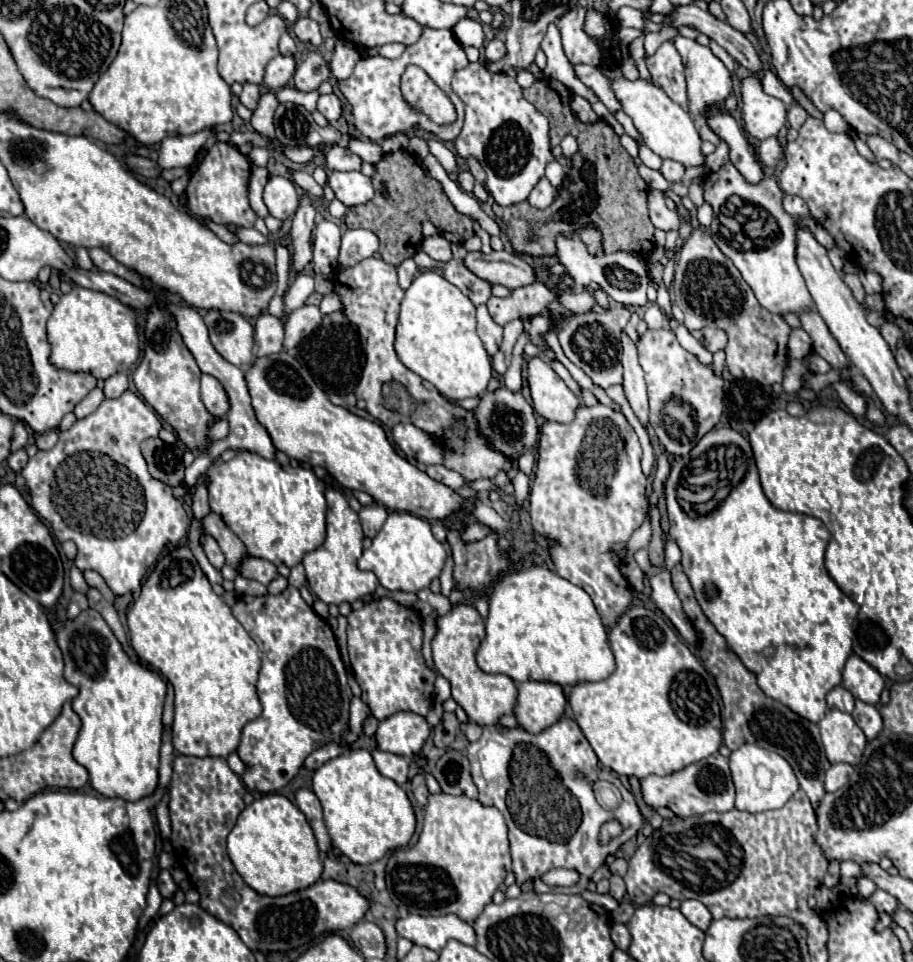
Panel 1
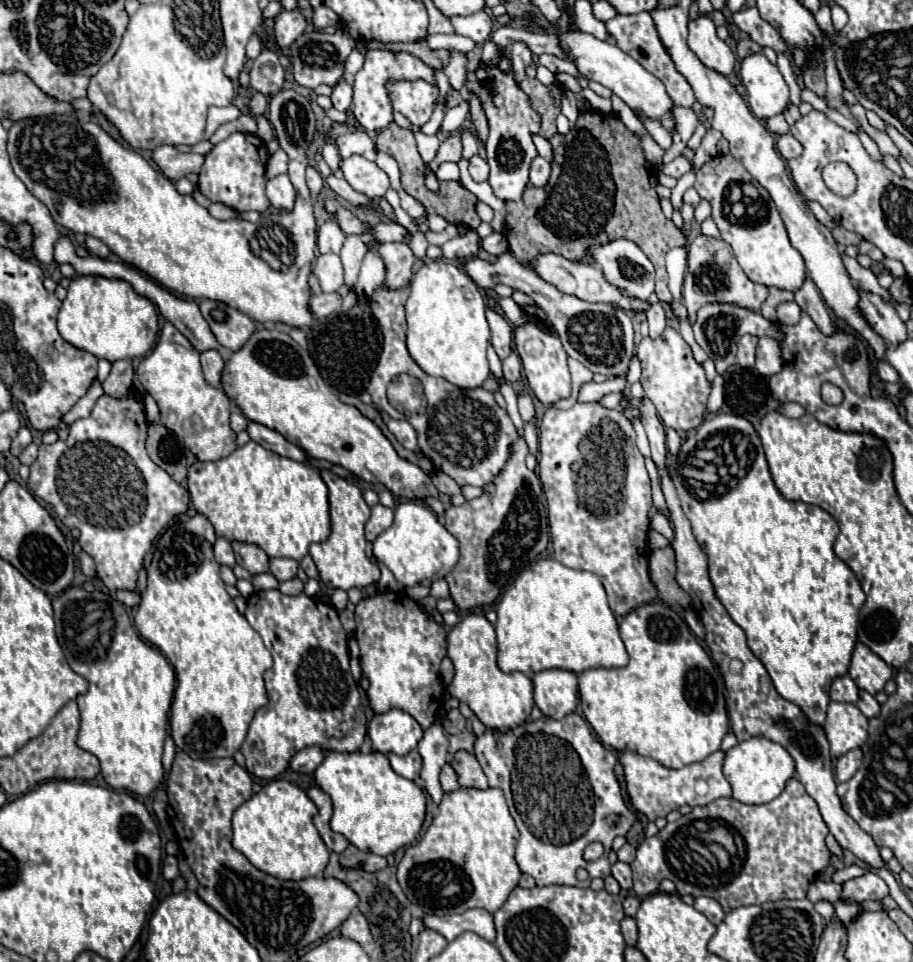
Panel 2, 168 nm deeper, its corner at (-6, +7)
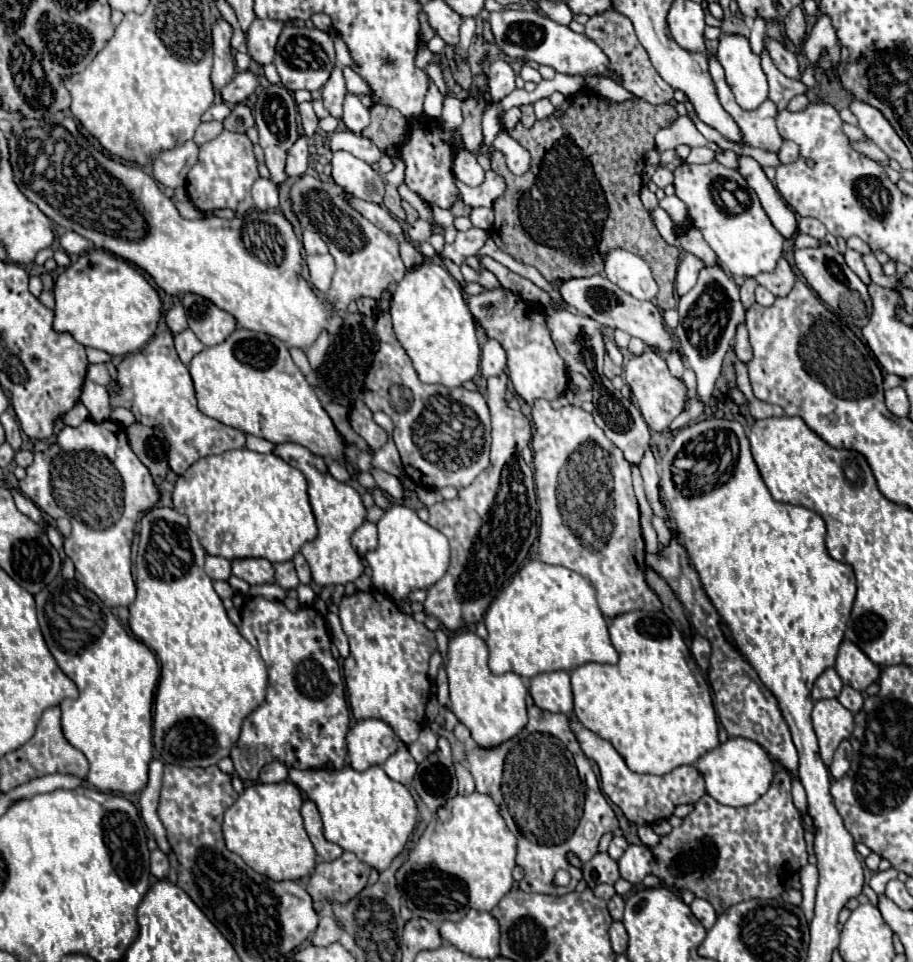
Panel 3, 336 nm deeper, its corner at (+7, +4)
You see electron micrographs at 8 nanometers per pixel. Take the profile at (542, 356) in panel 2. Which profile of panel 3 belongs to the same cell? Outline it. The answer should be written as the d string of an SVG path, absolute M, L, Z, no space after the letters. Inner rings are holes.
M499 286L493 290L483 290L477 296L467 296L467 306L477 324L485 330L487 338L497 340L507 352L507 368L509 378L515 386L515 392L527 402L533 404L537 398L553 400L567 390L569 378L565 370L565 362L559 356L541 306L525 302L519 294Z

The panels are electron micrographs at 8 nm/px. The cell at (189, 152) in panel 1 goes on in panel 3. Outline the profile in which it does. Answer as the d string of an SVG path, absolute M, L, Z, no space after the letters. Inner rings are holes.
M219 102L219 104L213 104L205 114L203 114L203 122L211 122L211 120L217 120L217 122L223 122L227 116L231 114L231 110L229 110L229 106L227 104L223 104L223 102Z

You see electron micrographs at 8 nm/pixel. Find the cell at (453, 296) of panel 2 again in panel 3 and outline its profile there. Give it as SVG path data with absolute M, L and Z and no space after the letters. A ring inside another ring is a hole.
M423 262L409 270L391 296L391 318L397 340L413 360L421 382L449 388L473 380L479 372L479 340L463 298L461 284L441 266Z

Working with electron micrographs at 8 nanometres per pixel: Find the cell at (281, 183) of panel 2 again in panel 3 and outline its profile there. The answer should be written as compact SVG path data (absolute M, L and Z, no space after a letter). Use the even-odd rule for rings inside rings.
M257 178L251 192L253 192L253 202L259 210L273 210L279 206L279 192L271 180Z

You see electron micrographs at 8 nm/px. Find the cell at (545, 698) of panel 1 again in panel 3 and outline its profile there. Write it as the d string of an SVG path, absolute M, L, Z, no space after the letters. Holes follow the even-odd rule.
M567 672L537 674L535 678L531 678L529 690L535 704L541 710L563 712L563 714L573 712L573 692Z

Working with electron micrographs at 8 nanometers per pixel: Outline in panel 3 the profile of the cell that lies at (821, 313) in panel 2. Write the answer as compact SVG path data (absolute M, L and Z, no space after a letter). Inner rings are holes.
M779 258L777 266L769 274L757 274L755 278L761 286L771 290L775 296L787 296L795 284L795 274L785 258Z

